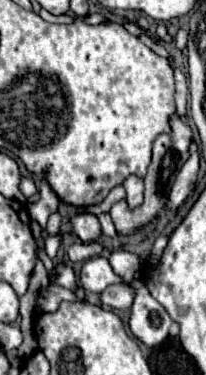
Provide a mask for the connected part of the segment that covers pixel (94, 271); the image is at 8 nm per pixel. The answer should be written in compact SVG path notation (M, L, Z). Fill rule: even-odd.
M94 256L84 262L82 272L80 272L80 282L82 282L84 290L100 294L106 286L118 284L124 280L112 270L110 262L104 256Z

